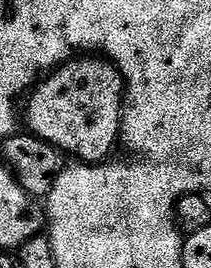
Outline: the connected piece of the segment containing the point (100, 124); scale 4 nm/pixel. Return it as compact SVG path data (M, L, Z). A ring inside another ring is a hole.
M89 53L84 57L74 57L60 67L50 70L28 92L24 100L25 123L29 126L26 128L28 134L49 142L59 152L74 155L74 160L83 163L102 163L112 156L109 154L113 150L118 150L121 138L121 104L124 102L125 78L119 73L117 66L109 59Z

